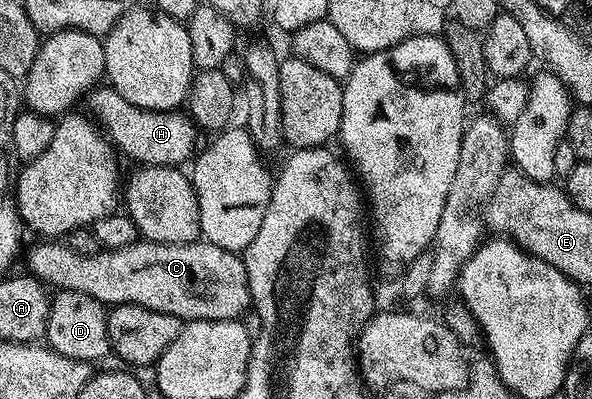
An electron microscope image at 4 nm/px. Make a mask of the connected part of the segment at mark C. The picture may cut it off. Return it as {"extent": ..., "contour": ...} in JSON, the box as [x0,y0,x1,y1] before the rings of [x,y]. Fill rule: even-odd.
{"extent":[26,240,249,323],"contour":[[[43,240],[40,246],[35,246],[31,250],[31,255],[27,258],[27,266],[26,269],[30,271],[34,277],[38,278],[40,282],[46,284],[48,287],[54,288],[56,291],[61,290],[72,290],[73,292],[85,292],[85,296],[93,296],[98,302],[103,303],[104,306],[110,308],[112,306],[124,306],[125,303],[129,304],[137,304],[141,308],[149,308],[153,312],[165,312],[169,316],[177,316],[178,318],[182,318],[184,323],[188,322],[200,322],[201,320],[239,320],[242,319],[244,316],[243,313],[248,313],[249,310],[249,295],[247,293],[247,273],[245,272],[245,264],[243,263],[242,257],[236,251],[233,250],[226,250],[225,248],[217,248],[217,244],[213,244],[212,242],[206,240],[200,240],[197,242],[186,242],[185,244],[161,244],[160,242],[148,242],[146,240],[140,240],[138,242],[134,242],[133,244],[129,244],[129,248],[117,248],[116,250],[104,250],[100,248],[94,255],[79,255],[77,252],[73,251],[64,244],[62,241],[59,240]]]}

